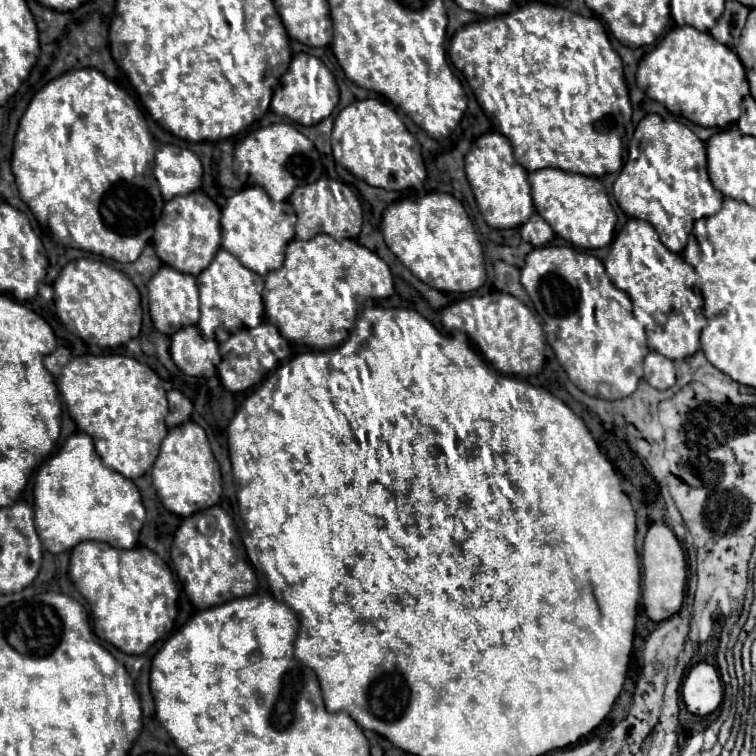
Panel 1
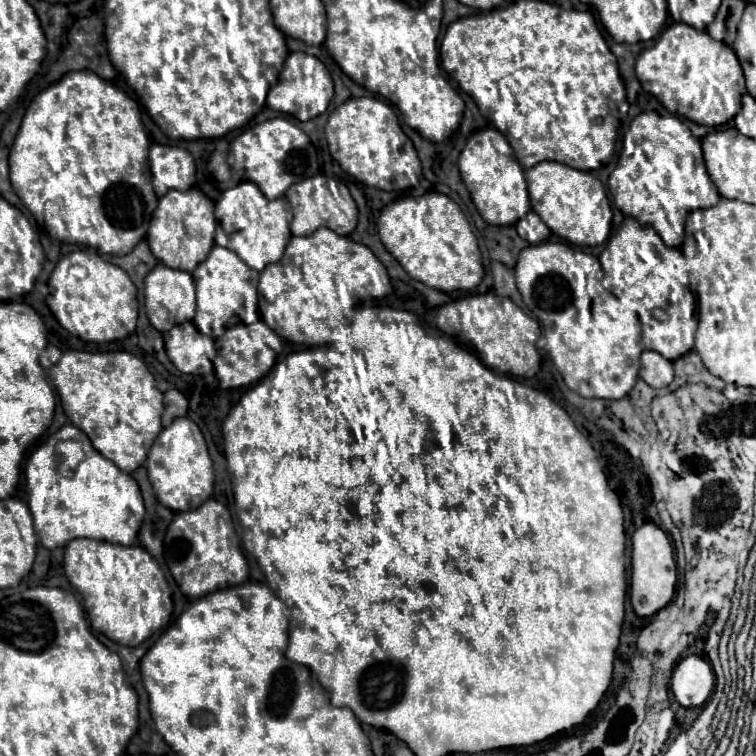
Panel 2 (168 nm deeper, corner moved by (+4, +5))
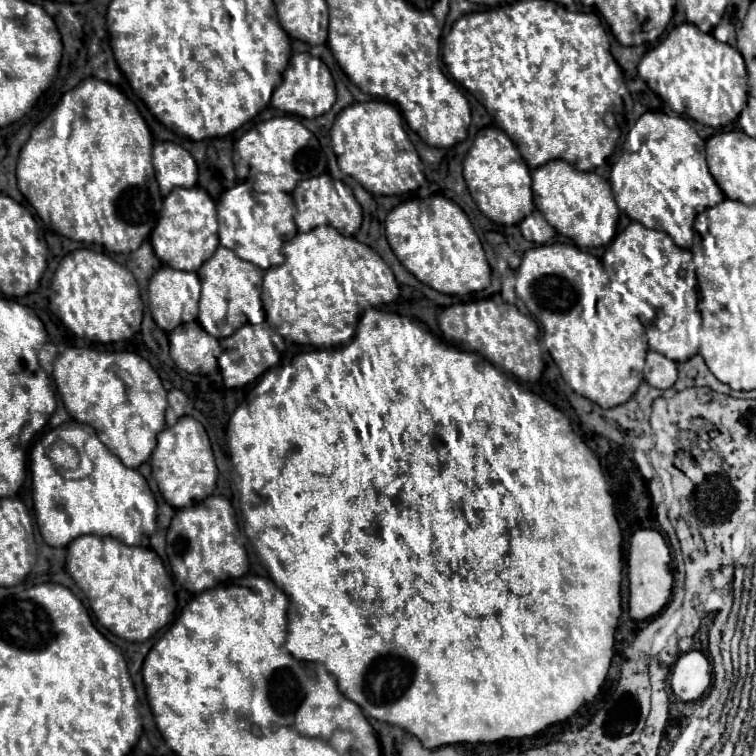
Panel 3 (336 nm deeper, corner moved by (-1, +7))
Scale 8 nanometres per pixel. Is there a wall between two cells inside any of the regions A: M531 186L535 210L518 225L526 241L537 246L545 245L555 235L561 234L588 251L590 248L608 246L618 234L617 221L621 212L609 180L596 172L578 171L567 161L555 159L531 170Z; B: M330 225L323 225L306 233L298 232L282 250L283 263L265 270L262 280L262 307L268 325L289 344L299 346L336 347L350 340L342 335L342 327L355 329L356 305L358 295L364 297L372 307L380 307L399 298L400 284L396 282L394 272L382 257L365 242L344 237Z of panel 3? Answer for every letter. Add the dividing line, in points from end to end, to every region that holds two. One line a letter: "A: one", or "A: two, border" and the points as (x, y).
A: two, border (535, 210), (541, 214), (557, 233)
B: one

